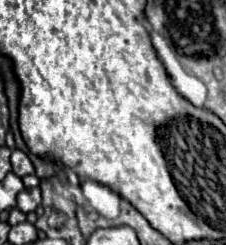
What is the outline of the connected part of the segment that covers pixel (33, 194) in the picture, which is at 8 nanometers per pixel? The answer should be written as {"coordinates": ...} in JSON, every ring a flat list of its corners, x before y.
{"coordinates":[[26,188,18,194,18,204,16,208,20,208,22,212,34,212,42,202,42,192,40,188]]}

